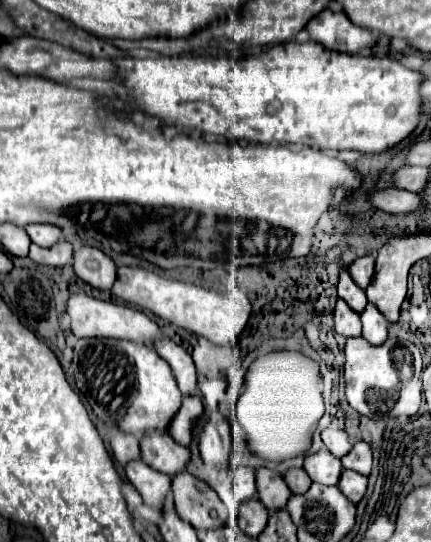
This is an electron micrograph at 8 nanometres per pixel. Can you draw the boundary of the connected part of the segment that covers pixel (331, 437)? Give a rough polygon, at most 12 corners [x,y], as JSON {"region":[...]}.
{"region":[[338,428],[322,430],[326,448],[342,458],[352,444],[348,434]]}

